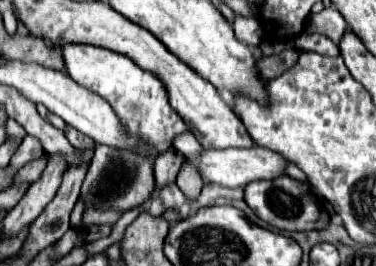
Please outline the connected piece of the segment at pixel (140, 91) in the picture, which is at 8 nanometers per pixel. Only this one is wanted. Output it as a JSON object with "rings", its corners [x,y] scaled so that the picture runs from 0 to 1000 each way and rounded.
{"rings":[[[176,165],[165,203],[181,286],[213,323],[250,338],[250,353],[266,353],[266,368],[287,376],[319,459],[340,474],[340,504],[372,504],[372,519],[388,519],[399,549],[415,549],[420,586],[457,556],[457,519],[505,489],[500,466],[484,459],[479,429],[457,414],[447,383],[447,338],[420,301],[420,286],[378,263],[340,211],[234,165]]]}

